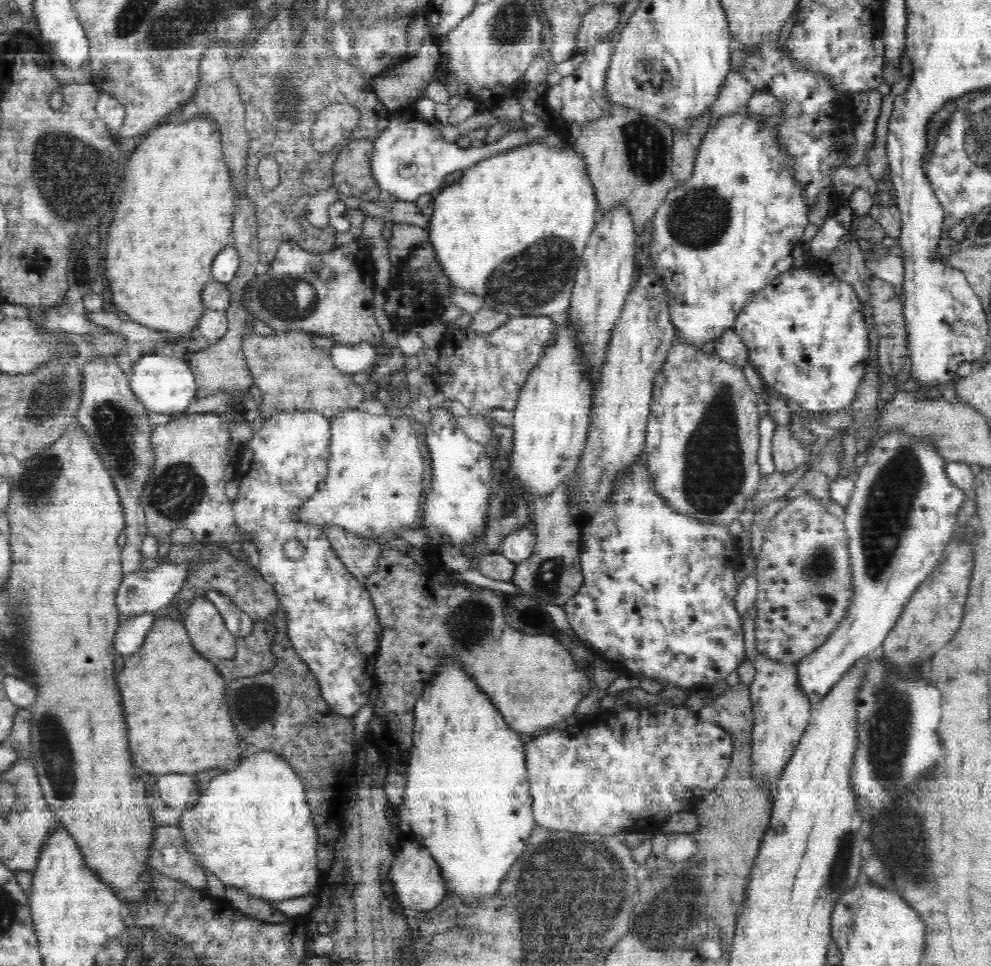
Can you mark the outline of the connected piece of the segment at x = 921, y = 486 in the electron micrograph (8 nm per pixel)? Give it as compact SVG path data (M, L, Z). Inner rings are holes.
M893 432L889 435L884 434L884 438L879 440L875 446L868 451L864 451L858 466L858 480L855 481L855 488L852 492L852 496L845 507L844 517L844 532L845 536L848 536L849 544L849 572L853 577L853 597L852 603L850 603L848 613L845 618L837 624L836 630L832 630L832 634L829 634L829 638L825 640L825 644L813 651L808 657L798 663L798 677L799 687L805 692L807 697L812 702L812 705L816 702L820 702L830 689L850 670L856 661L859 661L862 657L867 657L884 643L884 640L888 637L888 633L892 630L892 627L898 621L900 615L904 610L904 606L908 604L908 600L912 597L912 594L916 592L916 588L920 586L920 583L924 582L924 579L928 578L932 574L932 571L938 566L940 560L943 558L943 552L950 542L950 536L953 536L952 531L956 526L956 512L960 508L962 502L968 497L968 493L964 490L960 490L959 487L954 486L951 483L951 479L946 475L946 462L934 449L934 445L929 441L922 441L922 439L914 439L904 433Z

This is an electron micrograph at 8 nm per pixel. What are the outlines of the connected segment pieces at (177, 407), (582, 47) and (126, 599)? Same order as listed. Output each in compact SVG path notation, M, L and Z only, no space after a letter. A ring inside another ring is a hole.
M170 353L141 355L136 362L133 362L129 378L134 394L149 412L181 414L188 408L196 392L196 379L186 358L176 358Z
M598 4L592 6L583 16L576 45L576 54L589 50L592 45L604 40L608 32L619 26L621 6L618 4Z
M163 562L155 569L144 570L142 574L134 572L123 576L123 582L116 596L116 609L120 619L132 619L148 612L156 612L170 605L170 602L181 592L188 582L188 567Z

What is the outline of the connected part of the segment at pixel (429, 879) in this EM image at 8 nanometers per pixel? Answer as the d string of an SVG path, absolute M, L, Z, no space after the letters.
M407 836L403 839L400 849L389 870L389 881L399 905L417 912L432 910L447 896L446 878L443 878L442 867L432 859L431 852L426 850L425 846Z

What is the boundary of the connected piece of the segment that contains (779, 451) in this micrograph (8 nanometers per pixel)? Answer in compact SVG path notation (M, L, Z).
M777 426L771 442L775 472L794 472L810 459L810 447L793 437L789 426Z

